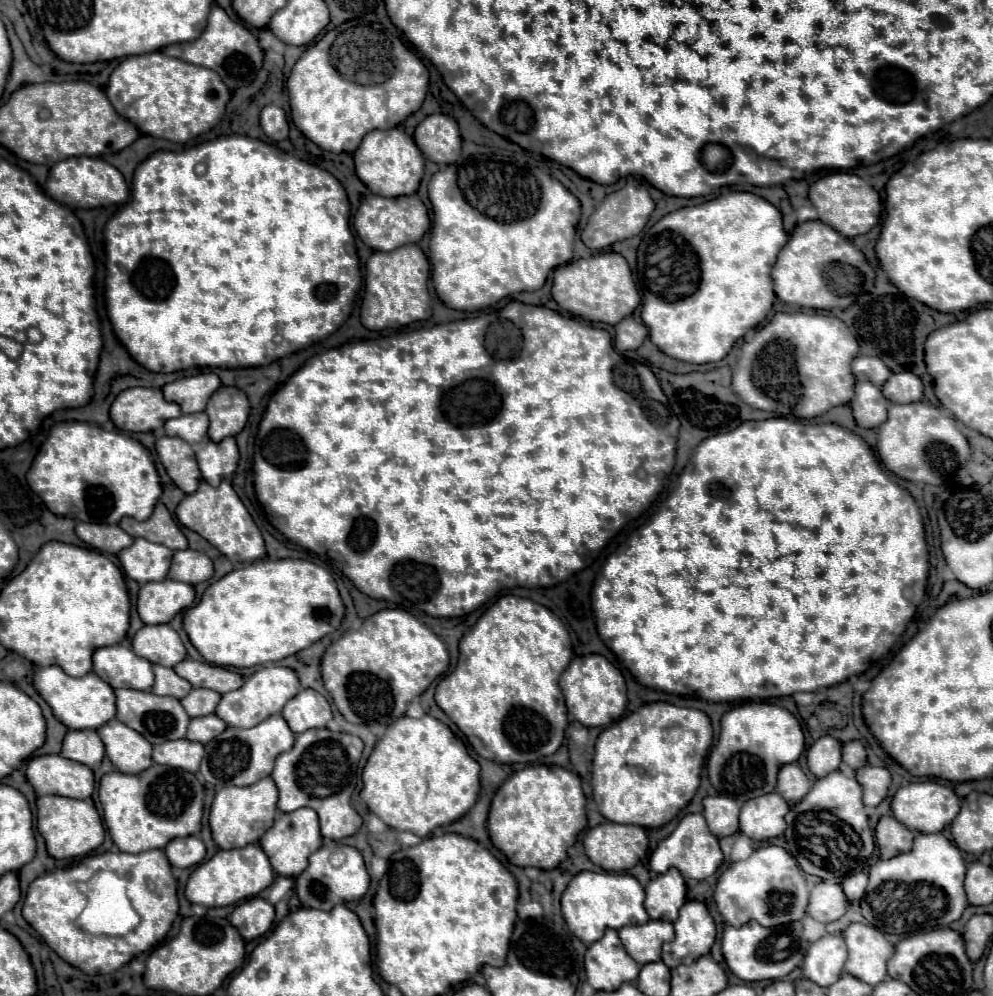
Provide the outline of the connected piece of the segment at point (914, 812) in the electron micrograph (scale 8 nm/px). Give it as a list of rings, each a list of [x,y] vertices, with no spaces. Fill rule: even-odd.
[[[937,781],[909,783],[901,787],[891,801],[891,811],[897,817],[897,821],[907,825],[911,831],[921,831],[921,833],[943,831],[953,821],[953,817],[959,813],[959,807],[961,807],[961,799],[953,793],[953,789]]]

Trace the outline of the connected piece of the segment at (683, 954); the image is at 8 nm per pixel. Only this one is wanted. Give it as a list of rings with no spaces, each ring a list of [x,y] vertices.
[[[687,901],[675,921],[675,939],[663,945],[667,967],[691,965],[697,957],[709,955],[715,943],[715,921],[701,901]]]

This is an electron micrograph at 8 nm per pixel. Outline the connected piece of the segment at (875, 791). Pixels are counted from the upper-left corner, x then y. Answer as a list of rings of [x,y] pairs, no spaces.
[[[863,765],[861,769],[857,769],[857,781],[863,785],[863,803],[877,807],[887,797],[891,773],[885,767]]]

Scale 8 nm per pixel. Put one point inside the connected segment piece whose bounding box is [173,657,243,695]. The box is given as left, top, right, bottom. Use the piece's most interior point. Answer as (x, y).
(222, 680)

